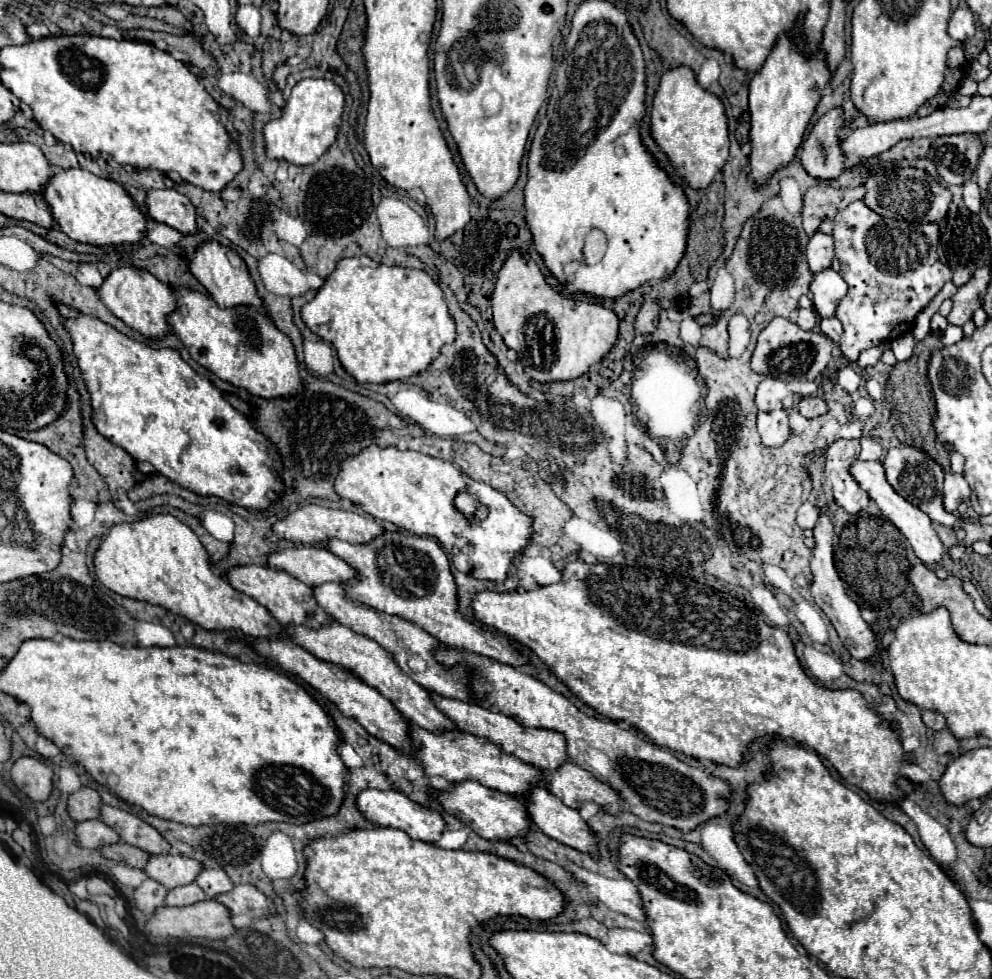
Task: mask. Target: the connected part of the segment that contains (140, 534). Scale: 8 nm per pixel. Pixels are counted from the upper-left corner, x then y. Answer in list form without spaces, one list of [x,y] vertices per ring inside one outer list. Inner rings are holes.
[[[170,513],[112,525],[94,555],[94,571],[110,591],[166,607],[204,629],[236,629],[250,637],[280,637],[280,623],[268,609],[214,575],[206,549],[194,531]]]

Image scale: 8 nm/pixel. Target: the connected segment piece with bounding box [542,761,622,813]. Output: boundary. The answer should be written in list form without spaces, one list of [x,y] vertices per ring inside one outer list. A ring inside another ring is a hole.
[[[572,761],[562,763],[556,771],[542,771],[542,783],[552,795],[572,809],[578,809],[586,801],[594,801],[600,809],[612,813],[622,811],[622,799],[618,793]]]

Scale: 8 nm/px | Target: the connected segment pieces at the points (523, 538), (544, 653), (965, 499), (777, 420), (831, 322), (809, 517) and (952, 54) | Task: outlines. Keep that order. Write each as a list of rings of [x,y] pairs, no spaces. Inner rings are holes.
[[[368,445],[368,449],[362,449],[360,453],[346,457],[340,463],[340,473],[334,481],[334,491],[340,497],[350,499],[354,505],[362,507],[366,513],[370,513],[376,519],[390,521],[412,535],[436,537],[442,549],[446,551],[446,555],[450,557],[450,561],[454,563],[454,567],[476,579],[488,579],[488,581],[502,583],[506,579],[512,559],[528,543],[532,535],[532,519],[520,513],[508,501],[508,497],[502,495],[500,491],[492,489],[486,483],[470,479],[468,475],[458,471],[450,461],[444,461],[440,457],[428,457],[426,453],[420,453],[420,451],[410,451],[410,449],[400,451],[394,445],[388,445],[388,447]],[[460,491],[470,493],[476,501],[476,511],[472,517],[466,517],[454,505],[454,499]]]
[[[574,561],[568,563],[562,569],[562,579],[554,585],[546,585],[546,587],[538,587],[538,589],[530,589],[530,591],[480,591],[474,595],[472,599],[472,609],[474,609],[474,617],[484,623],[494,627],[496,631],[508,635],[510,639],[518,641],[520,645],[528,647],[530,651],[534,651],[542,663],[546,663],[550,667],[550,671],[586,705],[594,707],[600,715],[606,715],[612,721],[628,721],[632,723],[632,727],[640,733],[644,733],[648,739],[652,739],[652,743],[666,747],[670,751],[682,751],[684,755],[696,757],[696,759],[708,759],[712,763],[724,763],[724,765],[740,765],[744,759],[744,749],[750,741],[754,741],[760,735],[782,735],[782,737],[790,737],[794,741],[798,741],[802,747],[810,747],[814,749],[820,757],[828,759],[836,771],[844,777],[846,783],[856,785],[864,791],[868,791],[870,797],[884,801],[884,803],[896,803],[898,797],[904,797],[906,791],[900,789],[898,781],[902,779],[900,775],[900,765],[904,763],[904,751],[902,751],[902,743],[898,739],[898,735],[890,729],[890,727],[882,727],[882,717],[868,707],[868,703],[864,701],[864,697],[854,691],[854,689],[842,689],[842,691],[832,691],[826,689],[818,683],[814,683],[802,669],[800,661],[796,659],[794,653],[794,645],[788,637],[788,633],[784,629],[778,627],[770,627],[760,615],[756,615],[754,611],[746,609],[746,605],[726,593],[720,593],[708,585],[696,583],[690,577],[672,577],[666,575],[658,569],[650,569],[650,567],[630,567],[630,565],[604,565],[604,563],[594,563],[588,565],[584,561]]]
[[[946,473],[942,501],[944,501],[944,509],[948,509],[948,513],[954,513],[960,503],[970,503],[970,487],[962,475]]]
[[[786,411],[758,413],[758,433],[766,447],[780,447],[790,435],[790,421]]]
[[[832,317],[832,319],[822,319],[822,321],[820,321],[820,329],[822,329],[822,333],[824,333],[826,337],[830,337],[834,343],[838,343],[838,339],[840,339],[840,335],[842,335],[842,325],[840,325],[840,321],[838,321],[836,317]]]
[[[806,501],[800,509],[798,509],[798,515],[796,515],[796,523],[800,525],[800,529],[812,529],[816,525],[816,517],[818,517],[818,509],[814,503]]]
[[[954,47],[948,51],[948,67],[964,67],[968,61],[966,61],[966,55],[960,47]]]

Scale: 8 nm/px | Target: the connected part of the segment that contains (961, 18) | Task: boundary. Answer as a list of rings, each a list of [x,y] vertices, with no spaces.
[[[958,7],[948,23],[948,35],[956,41],[970,41],[976,33],[976,23],[974,23],[974,15],[968,7]]]

